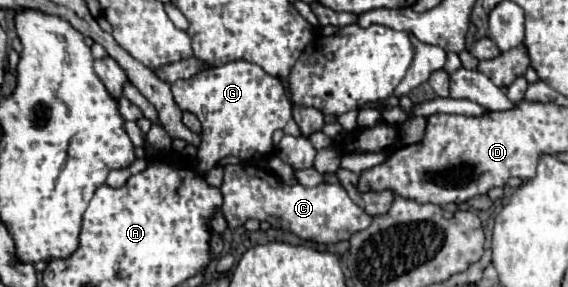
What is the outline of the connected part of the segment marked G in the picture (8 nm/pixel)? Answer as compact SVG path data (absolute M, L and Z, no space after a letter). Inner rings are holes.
M231 61L203 71L191 81L177 81L171 85L171 93L175 103L183 111L195 113L203 125L203 141L195 159L195 169L203 173L227 155L251 159L273 153L273 131L283 129L291 119L291 103L285 97L281 81L249 61Z

